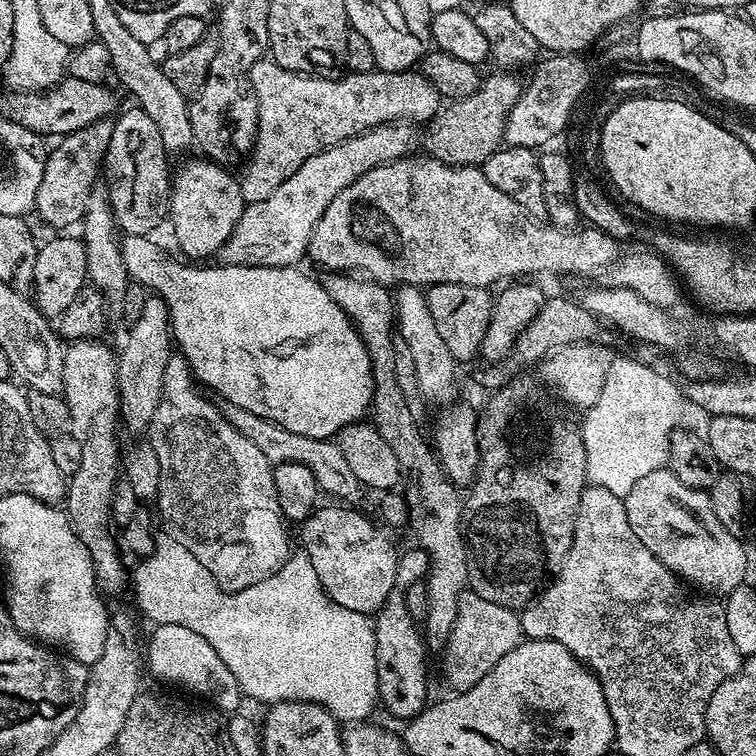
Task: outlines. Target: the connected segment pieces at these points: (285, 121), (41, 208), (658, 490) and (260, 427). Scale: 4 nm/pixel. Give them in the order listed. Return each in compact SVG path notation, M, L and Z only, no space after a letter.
M265 58L254 62L254 66L248 75L248 83L250 90L256 96L256 102L260 105L258 110L258 126L256 127L256 142L252 145L251 152L248 153L246 159L243 161L242 169L244 173L239 173L238 179L240 181L240 189L244 195L245 201L248 204L254 202L262 202L262 198L270 198L270 194L274 194L274 190L278 190L278 186L282 186L282 182L286 182L286 178L290 178L290 174L294 174L294 170L298 170L298 166L302 166L302 162L306 162L306 158L314 158L314 154L324 152L330 146L340 144L344 140L349 140L355 136L361 136L366 130L377 128L383 124L395 124L397 122L417 122L416 120L423 120L428 122L432 119L442 107L442 97L437 92L435 86L429 82L423 72L419 70L409 70L406 72L381 72L379 70L371 70L372 72L356 72L353 76L344 76L341 80L332 81L324 74L301 74L298 72L291 72L282 66L278 66L276 61L271 58Z
M105 118L82 126L68 136L59 137L44 161L42 183L38 185L35 215L40 215L52 230L68 230L71 224L79 225L84 218L86 202L92 189L97 187L96 175L101 175L104 155L110 146L113 121Z
M667 467L646 474L630 494L622 497L626 506L626 518L634 526L642 546L658 558L685 585L704 594L727 594L745 583L748 572L748 552L744 540L730 534L710 506L708 492L686 486Z
M226 402L221 405L221 411L225 419L231 426L236 428L242 436L254 442L262 454L274 466L277 464L301 464L306 466L314 474L317 485L324 488L332 496L337 496L340 502L356 502L362 492L361 482L350 470L349 463L346 462L345 455L339 448L335 439L323 440L322 438L306 438L306 434L294 434L286 430L284 425L275 424L266 418L261 418L259 414L253 414L250 410L245 410L233 403Z

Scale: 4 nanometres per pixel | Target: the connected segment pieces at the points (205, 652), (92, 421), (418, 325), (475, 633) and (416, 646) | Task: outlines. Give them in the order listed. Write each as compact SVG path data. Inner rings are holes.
M159 624L144 650L146 668L160 682L178 686L226 714L235 713L244 695L234 674L225 666L214 648L200 634L176 624Z
M93 338L91 340L74 340L65 347L64 350L64 365L62 366L62 380L64 382L64 390L62 399L68 403L68 428L74 438L78 438L78 451L82 454L82 459L78 462L78 470L74 470L74 474L67 477L66 480L66 511L68 513L68 522L72 525L74 534L78 534L78 538L82 538L82 546L86 546L86 550L90 554L90 562L96 571L96 587L100 589L105 597L111 598L116 596L124 587L129 587L130 572L124 569L125 557L122 555L121 545L112 537L112 495L116 492L116 476L118 480L118 473L122 468L122 448L120 452L120 444L116 441L116 424L118 428L118 421L120 420L120 391L116 385L116 361L118 359L115 351L111 352L106 345L103 344L103 339Z
M401 285L394 294L394 318L398 334L405 340L413 353L413 361L420 383L420 390L429 403L449 405L456 397L456 368L450 350L438 333L438 326L431 317L425 291L419 285Z
M464 591L460 595L453 628L442 645L445 682L452 687L453 693L465 692L478 686L478 682L482 682L482 678L486 678L486 674L494 670L494 665L501 658L506 658L510 650L518 647L521 639L520 618L513 609L498 606L498 602L486 602L486 598L482 598L477 592Z
M390 588L387 600L374 613L372 625L377 646L377 690L379 703L400 722L407 722L417 716L429 703L428 656L424 653L426 640L421 625L410 616L405 594L398 588Z

